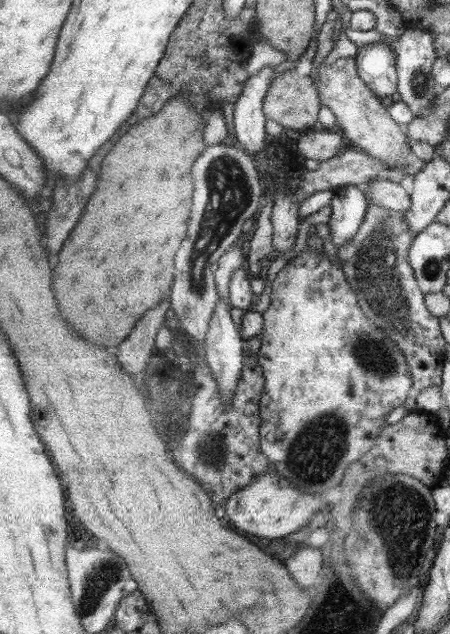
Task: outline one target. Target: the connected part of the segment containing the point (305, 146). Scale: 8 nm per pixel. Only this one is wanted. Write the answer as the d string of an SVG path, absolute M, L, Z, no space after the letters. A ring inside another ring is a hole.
M320 129L300 136L296 148L300 156L321 163L338 155L346 146L345 139L337 133Z

